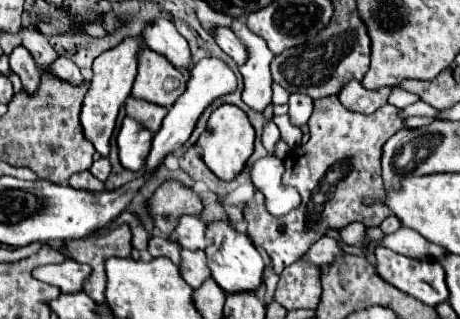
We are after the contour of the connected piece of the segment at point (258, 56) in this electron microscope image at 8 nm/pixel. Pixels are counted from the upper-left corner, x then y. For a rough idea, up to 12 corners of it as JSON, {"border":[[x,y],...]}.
{"border":[[247,27],[237,37],[249,51],[241,99],[253,111],[272,102],[273,53]]}

